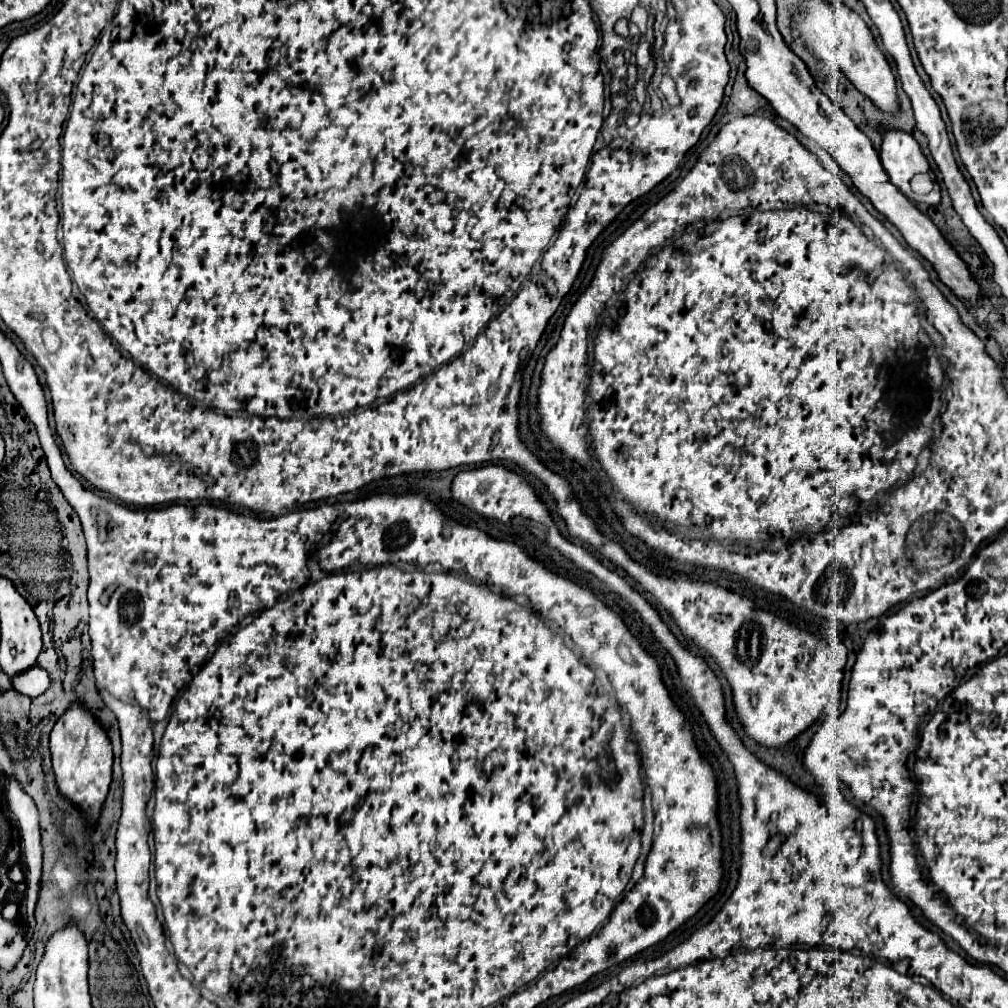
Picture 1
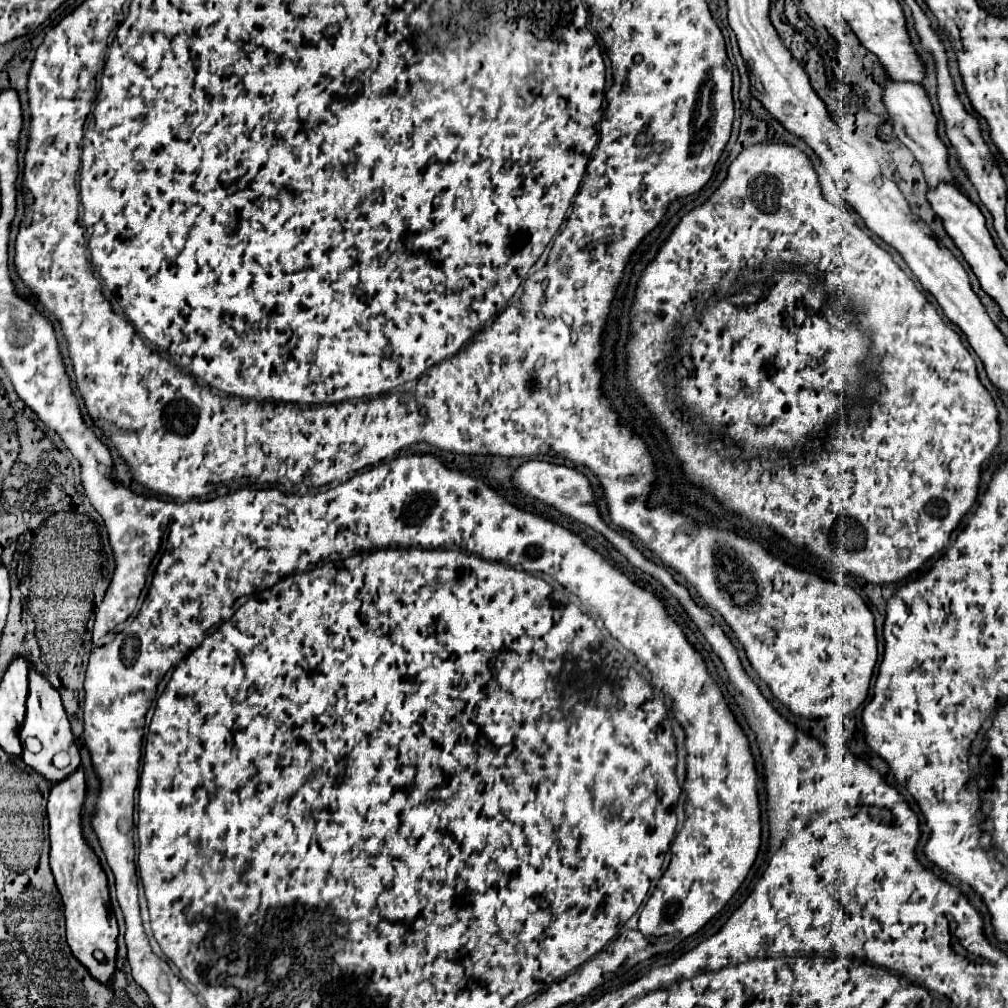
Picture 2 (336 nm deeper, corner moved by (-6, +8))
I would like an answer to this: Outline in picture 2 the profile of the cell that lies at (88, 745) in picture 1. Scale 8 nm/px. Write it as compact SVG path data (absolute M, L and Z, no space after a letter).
M75 769L65 781L57 781L51 787L47 817L49 817L49 839L51 839L51 871L55 875L57 889L65 905L67 921L67 943L73 955L89 969L93 977L103 983L111 981L117 955L117 921L109 905L107 875L99 863L99 857L83 837L81 809L87 795L87 779L83 769Z

